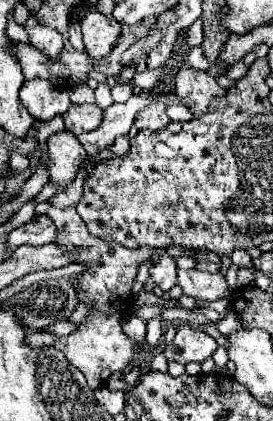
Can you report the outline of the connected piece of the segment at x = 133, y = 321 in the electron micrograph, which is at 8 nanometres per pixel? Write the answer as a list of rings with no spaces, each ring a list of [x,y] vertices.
[[[131,315],[123,321],[123,331],[133,339],[133,341],[143,341],[145,339],[145,321]]]

